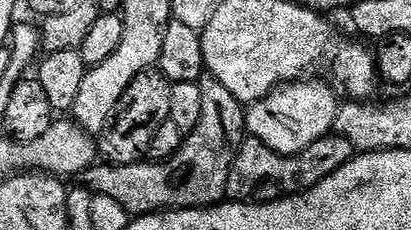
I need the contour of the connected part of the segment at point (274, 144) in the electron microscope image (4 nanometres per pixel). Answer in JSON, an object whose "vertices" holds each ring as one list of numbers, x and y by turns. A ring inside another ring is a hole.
{"vertices":[[305,77,297,82,286,83,282,87,275,87,275,89,273,89,272,92,266,96,266,98,259,99,256,103,251,104,251,106,247,108,246,114,244,116,244,126,246,128,247,134,251,136,251,138,262,141,270,149,277,151,279,155,293,155,294,153,298,153,302,149,306,149,310,145,314,145,314,141,318,141,322,136,329,134,329,132,331,132,333,128,335,128,336,114,338,113,338,109,340,108,341,100,339,98,336,99,337,88,335,86,332,86,333,88,327,87,326,84,319,83,318,80,312,78,316,77]]}

